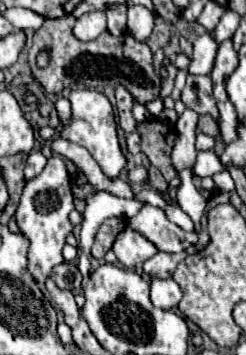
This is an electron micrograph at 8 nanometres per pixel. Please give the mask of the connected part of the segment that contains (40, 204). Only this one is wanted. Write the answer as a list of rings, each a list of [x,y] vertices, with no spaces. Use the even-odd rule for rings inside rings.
[[[54,156],[48,160],[46,170],[24,186],[24,192],[16,210],[18,228],[22,234],[30,238],[28,270],[40,286],[50,278],[54,266],[64,262],[62,248],[66,244],[66,236],[74,232],[74,226],[68,220],[68,214],[72,210],[74,210],[74,196],[70,188],[70,174],[66,170],[64,160],[60,156]]]

